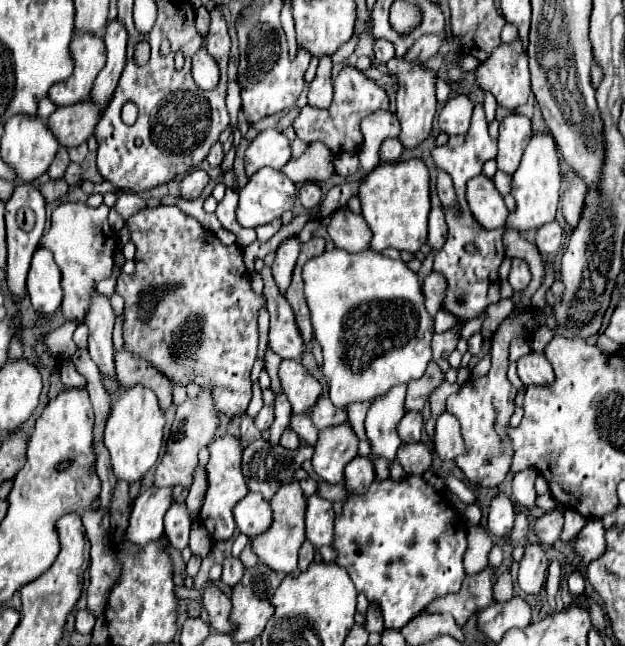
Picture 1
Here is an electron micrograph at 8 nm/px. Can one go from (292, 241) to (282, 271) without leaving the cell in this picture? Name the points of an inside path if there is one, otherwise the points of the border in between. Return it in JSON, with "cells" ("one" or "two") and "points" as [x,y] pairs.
{"cells":"one","points":[[290,256]]}

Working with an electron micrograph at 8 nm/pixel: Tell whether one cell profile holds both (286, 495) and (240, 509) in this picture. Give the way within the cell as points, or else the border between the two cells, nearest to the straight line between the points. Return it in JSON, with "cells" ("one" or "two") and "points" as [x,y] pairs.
{"cells":"two","points":[[251,540],[260,536],[263,532],[268,532],[271,524],[273,524],[274,518],[270,502]]}

